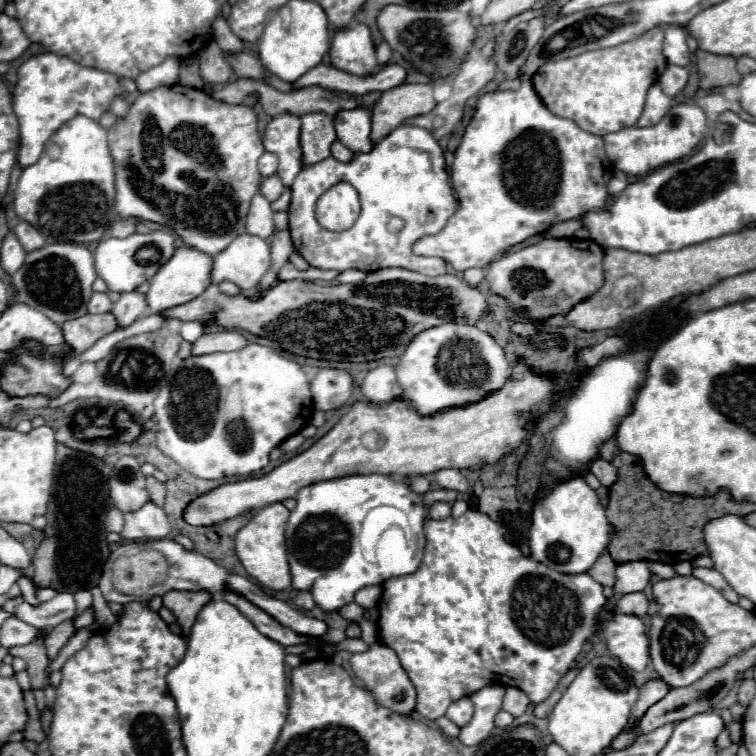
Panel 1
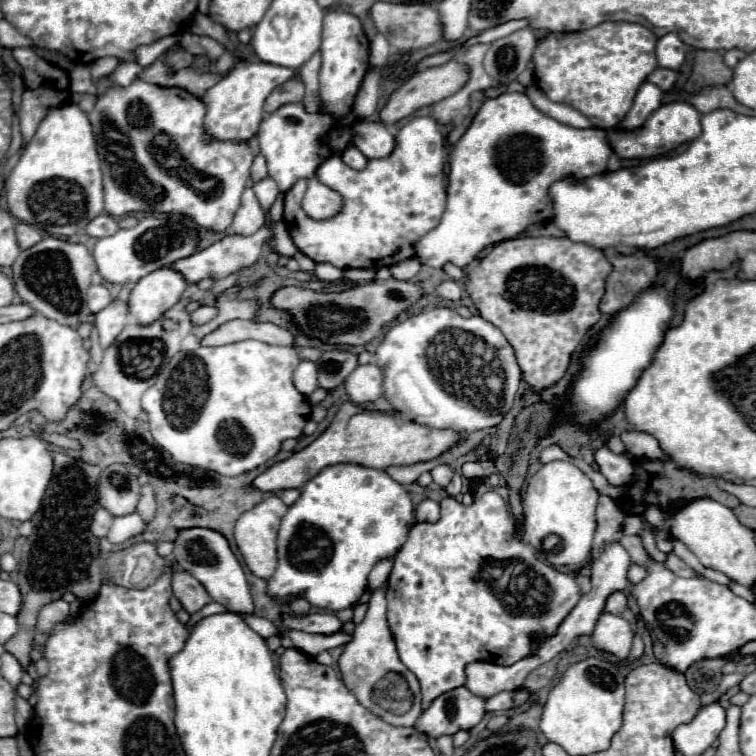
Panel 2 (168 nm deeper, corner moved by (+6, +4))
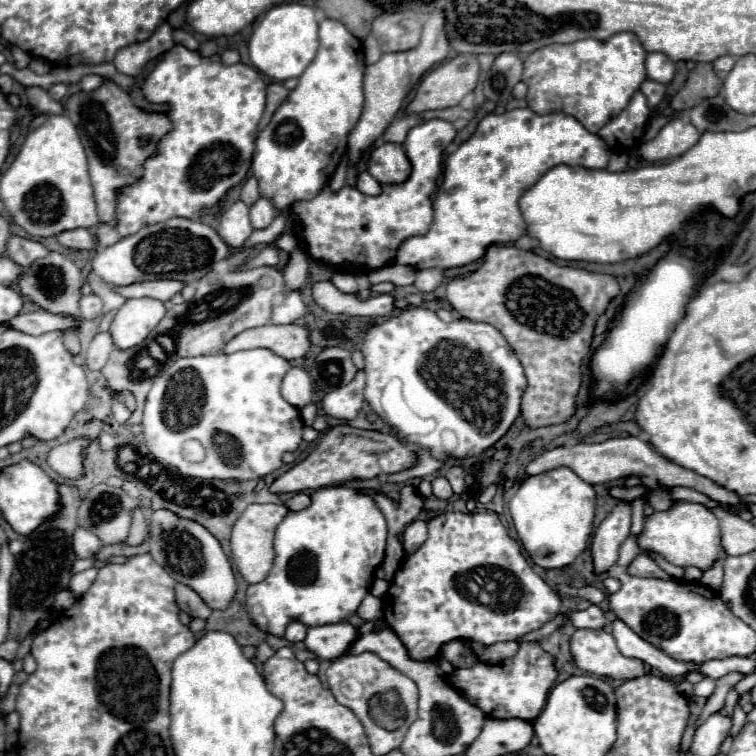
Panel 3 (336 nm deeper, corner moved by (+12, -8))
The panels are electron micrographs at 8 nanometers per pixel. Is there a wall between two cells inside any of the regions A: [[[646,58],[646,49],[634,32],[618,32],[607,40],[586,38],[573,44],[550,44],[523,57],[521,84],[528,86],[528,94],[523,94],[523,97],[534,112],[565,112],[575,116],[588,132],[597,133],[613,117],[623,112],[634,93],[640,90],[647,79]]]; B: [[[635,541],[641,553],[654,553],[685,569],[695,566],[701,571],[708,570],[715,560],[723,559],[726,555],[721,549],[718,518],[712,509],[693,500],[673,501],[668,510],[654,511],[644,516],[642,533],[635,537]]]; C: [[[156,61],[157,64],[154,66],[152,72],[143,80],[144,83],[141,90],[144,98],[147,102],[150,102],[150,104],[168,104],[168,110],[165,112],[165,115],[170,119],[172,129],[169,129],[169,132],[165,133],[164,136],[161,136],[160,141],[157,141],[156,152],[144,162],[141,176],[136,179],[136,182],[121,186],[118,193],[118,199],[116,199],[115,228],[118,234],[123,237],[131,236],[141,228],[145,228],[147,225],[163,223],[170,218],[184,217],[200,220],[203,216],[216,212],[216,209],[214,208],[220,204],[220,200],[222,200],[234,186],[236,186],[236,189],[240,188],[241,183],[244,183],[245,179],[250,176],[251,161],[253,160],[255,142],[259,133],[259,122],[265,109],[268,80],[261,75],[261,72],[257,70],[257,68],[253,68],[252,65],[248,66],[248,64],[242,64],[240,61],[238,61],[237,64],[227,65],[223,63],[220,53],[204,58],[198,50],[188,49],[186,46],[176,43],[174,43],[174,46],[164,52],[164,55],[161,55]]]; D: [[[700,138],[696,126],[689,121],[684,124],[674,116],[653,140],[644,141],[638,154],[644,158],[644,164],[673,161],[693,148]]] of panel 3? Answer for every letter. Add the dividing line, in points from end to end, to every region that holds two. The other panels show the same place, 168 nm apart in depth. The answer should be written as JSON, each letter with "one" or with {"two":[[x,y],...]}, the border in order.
{"A":"one","B":"one","C":"one","D":"one"}

